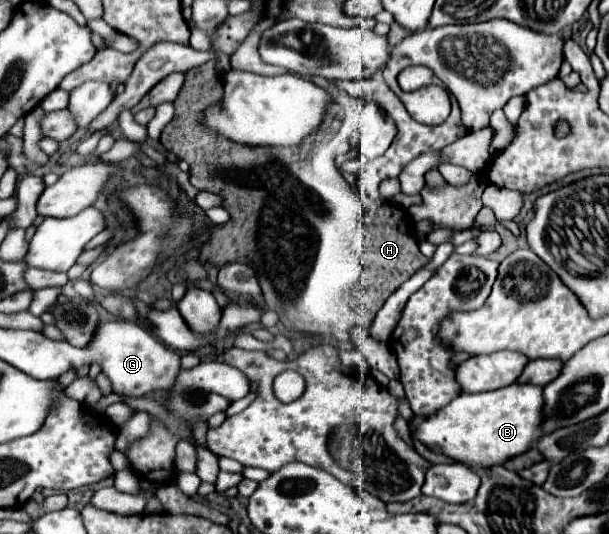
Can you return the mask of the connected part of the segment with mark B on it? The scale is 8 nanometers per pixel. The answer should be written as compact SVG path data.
M511 384L507 388L499 388L495 392L481 394L461 394L451 400L447 406L437 410L431 416L413 416L409 426L413 430L413 438L425 444L427 448L437 450L439 454L465 464L469 468L487 468L495 464L503 464L507 458L513 458L541 436L541 396L539 386Z

